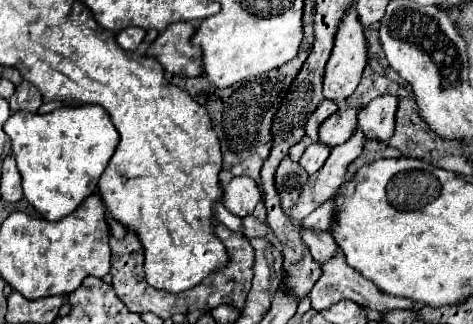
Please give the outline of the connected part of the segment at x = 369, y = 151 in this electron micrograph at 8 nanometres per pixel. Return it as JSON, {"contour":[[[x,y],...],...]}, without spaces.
{"contour":[[[366,140],[366,146],[364,146],[364,152],[360,154],[360,158],[356,158],[350,166],[348,166],[348,174],[354,176],[358,172],[358,168],[362,168],[366,162],[374,162],[378,158],[400,158],[400,150],[398,148],[392,148],[388,146],[386,142],[380,142],[380,140]]]}

